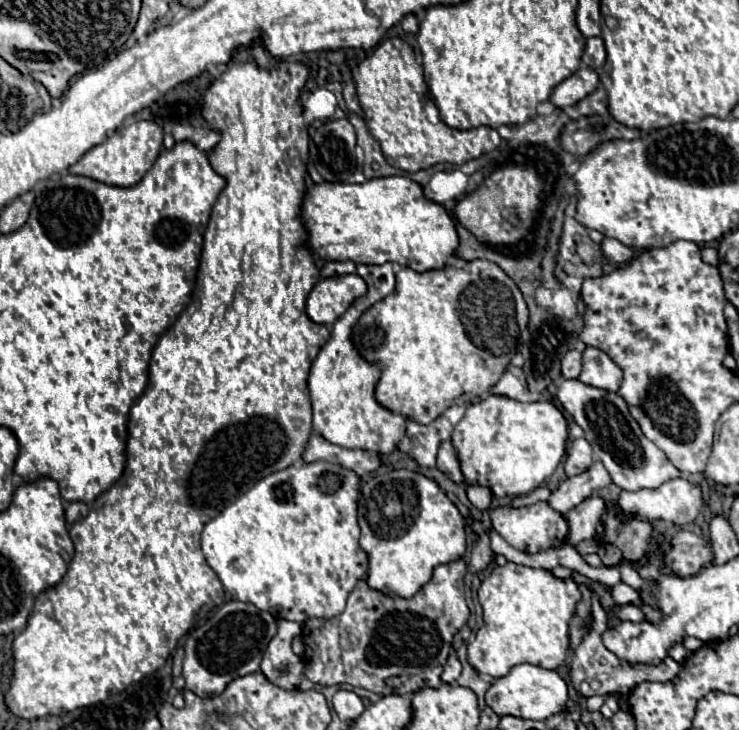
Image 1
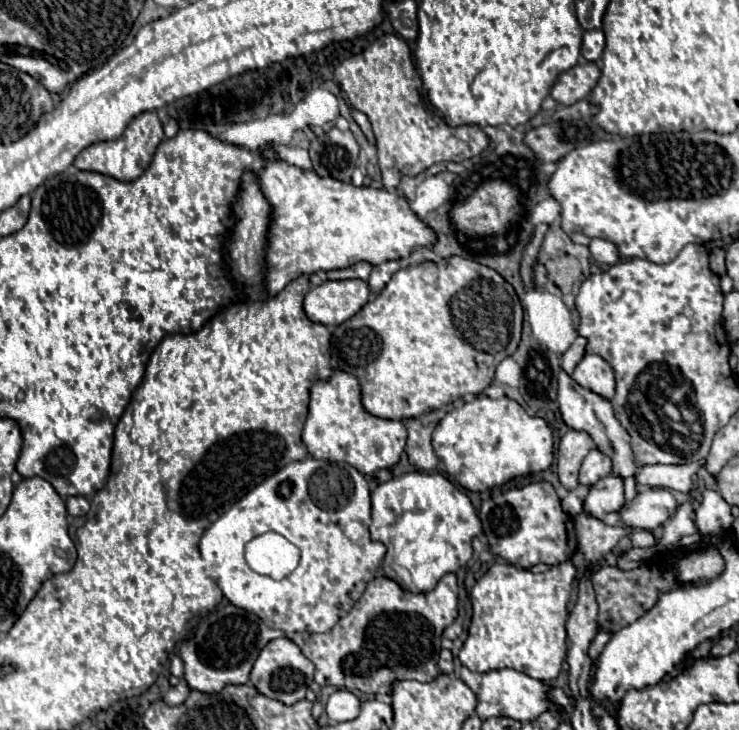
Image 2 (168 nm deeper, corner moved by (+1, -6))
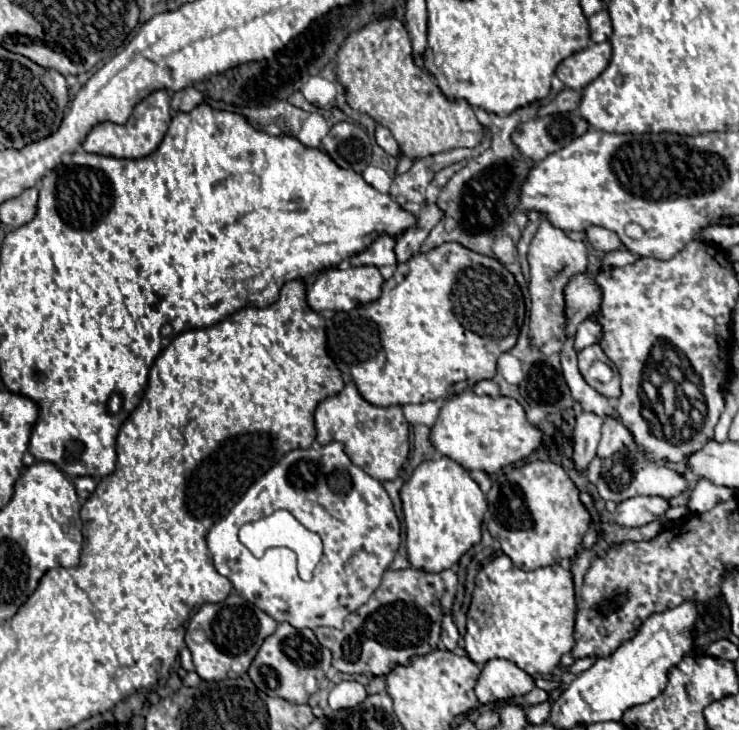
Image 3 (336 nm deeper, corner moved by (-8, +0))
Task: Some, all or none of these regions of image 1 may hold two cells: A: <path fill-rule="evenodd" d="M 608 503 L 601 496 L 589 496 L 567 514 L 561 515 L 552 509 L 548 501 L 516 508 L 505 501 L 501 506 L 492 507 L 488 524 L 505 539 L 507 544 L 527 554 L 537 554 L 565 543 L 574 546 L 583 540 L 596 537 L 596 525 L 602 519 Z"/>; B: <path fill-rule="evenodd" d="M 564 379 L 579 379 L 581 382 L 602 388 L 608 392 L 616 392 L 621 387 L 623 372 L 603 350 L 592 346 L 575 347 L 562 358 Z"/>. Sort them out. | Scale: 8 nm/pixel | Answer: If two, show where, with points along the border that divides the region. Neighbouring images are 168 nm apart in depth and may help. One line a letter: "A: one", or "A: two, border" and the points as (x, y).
A: two, border (564, 515), (567, 525), (567, 542)
B: two, border (581, 348), (581, 368), (577, 376), (578, 378)

